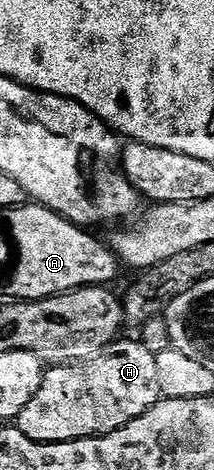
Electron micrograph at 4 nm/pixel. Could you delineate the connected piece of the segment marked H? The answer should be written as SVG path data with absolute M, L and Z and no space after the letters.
M116 339L100 353L84 361L51 365L37 387L37 395L25 403L17 427L29 439L41 443L103 437L125 427L161 399L157 383L157 359L139 339Z

